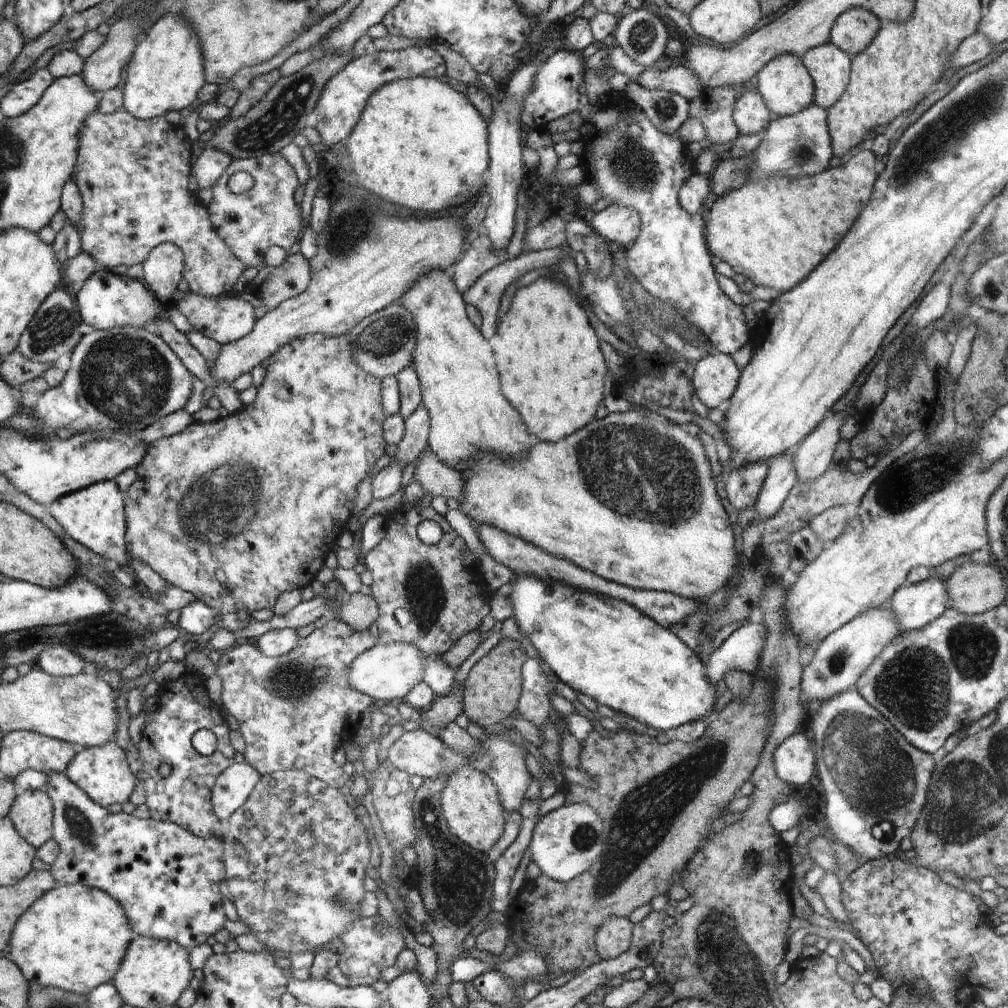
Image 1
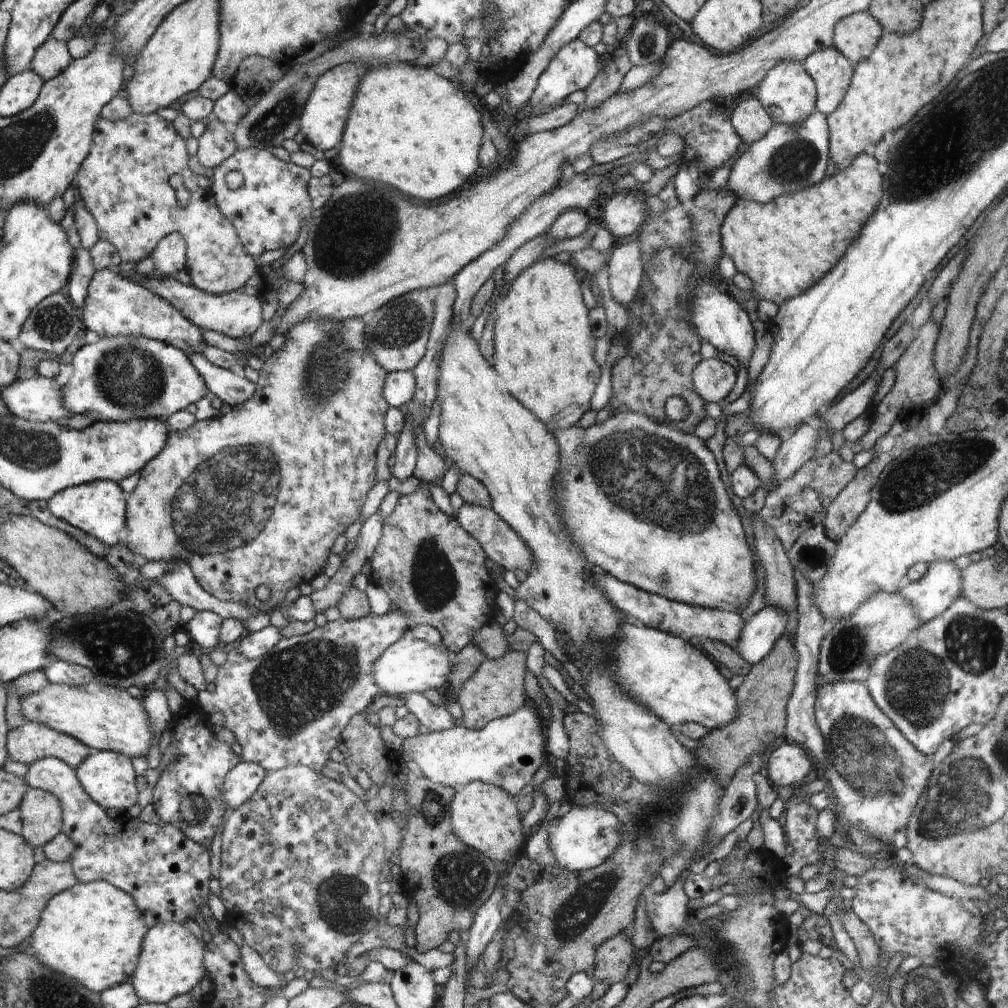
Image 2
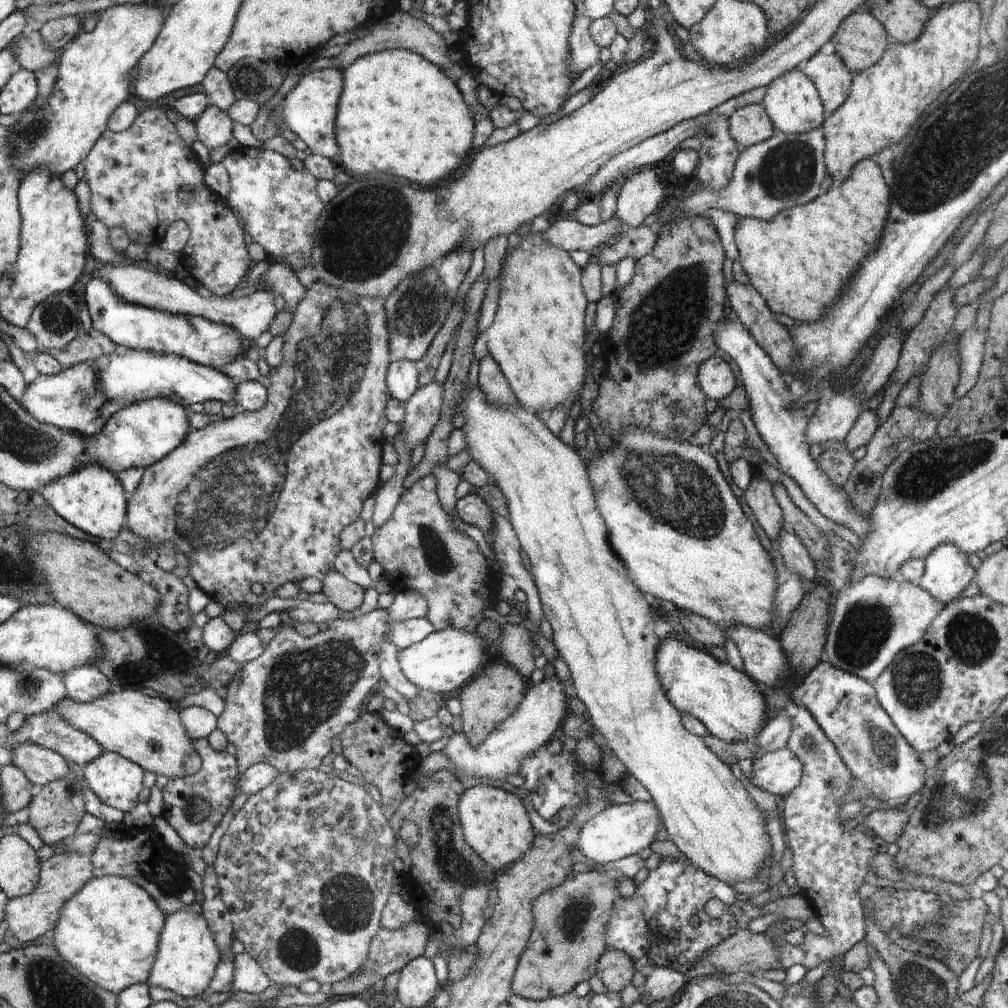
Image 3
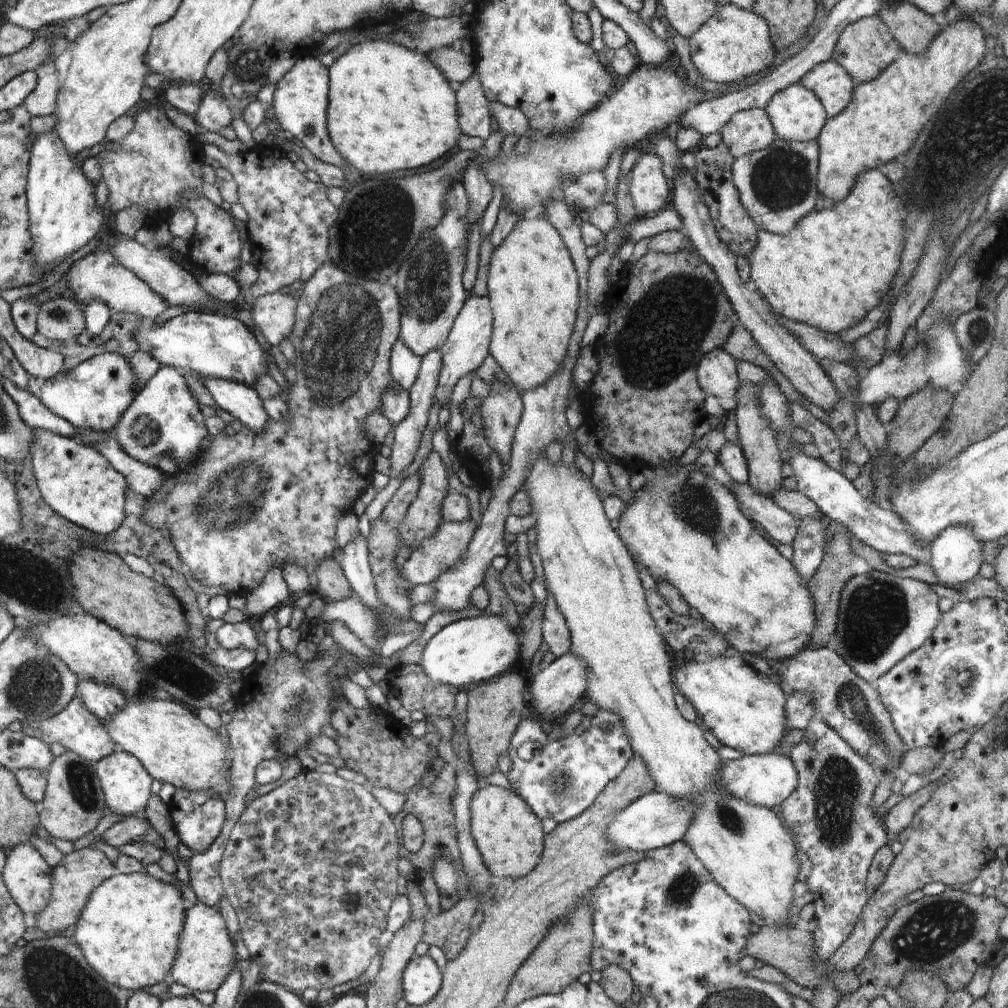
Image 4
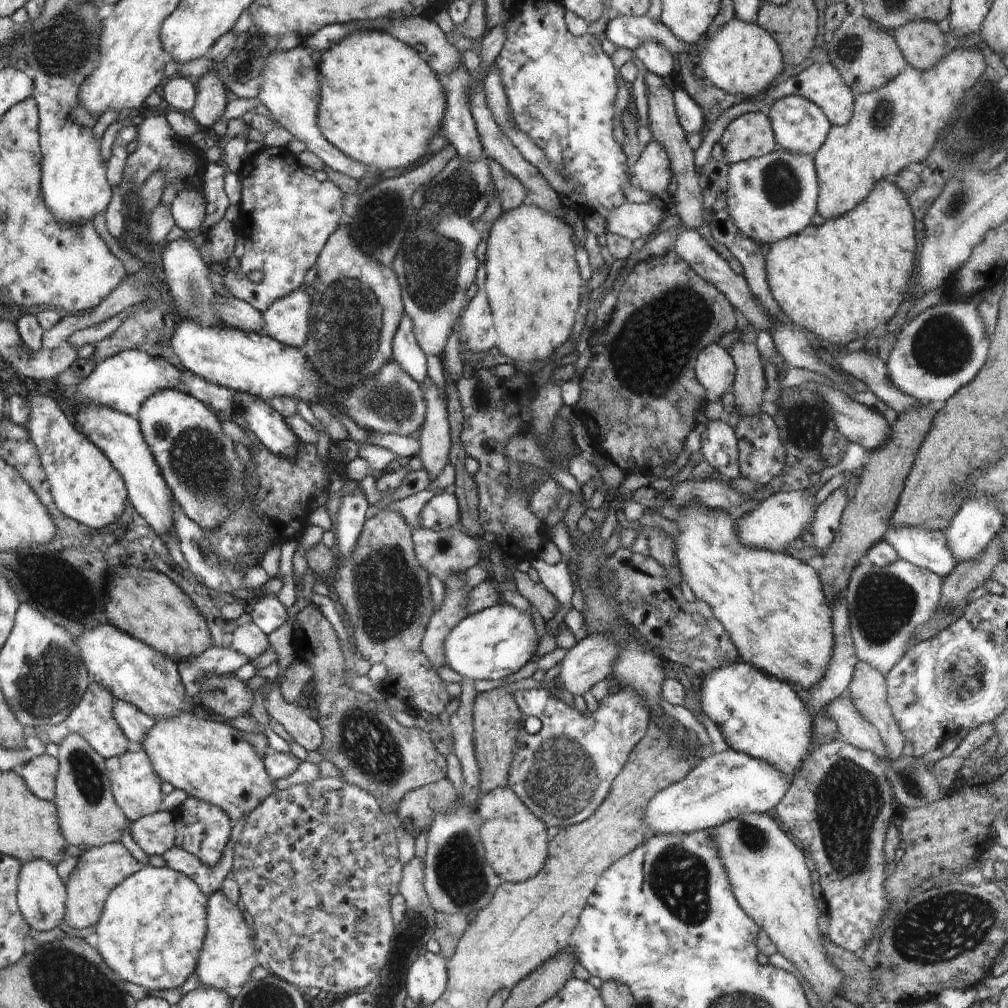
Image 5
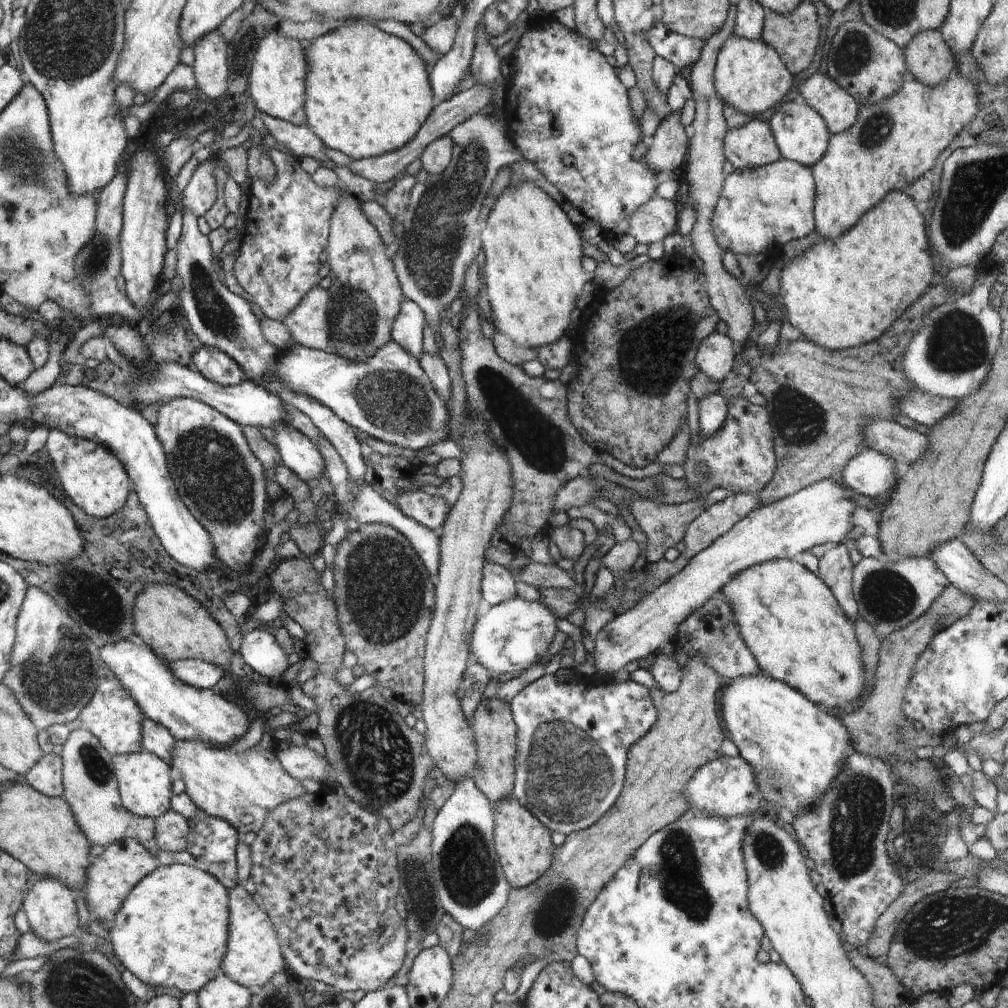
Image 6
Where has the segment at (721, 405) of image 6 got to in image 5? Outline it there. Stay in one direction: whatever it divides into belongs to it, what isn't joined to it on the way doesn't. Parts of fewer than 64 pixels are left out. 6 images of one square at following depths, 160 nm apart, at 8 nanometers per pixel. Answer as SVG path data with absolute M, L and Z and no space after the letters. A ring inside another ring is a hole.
M726 417L710 419L701 434L702 459L719 472L720 476L735 479L741 476L735 430L728 425Z

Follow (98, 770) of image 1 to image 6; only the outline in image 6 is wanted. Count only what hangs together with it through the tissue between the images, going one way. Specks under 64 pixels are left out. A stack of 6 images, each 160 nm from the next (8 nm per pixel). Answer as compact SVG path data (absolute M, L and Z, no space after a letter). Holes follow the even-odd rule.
M151 752L113 755L111 763L114 765L115 775L119 781L119 792L122 796L124 808L139 817L153 819L164 815L170 810L172 798L172 770L167 761Z

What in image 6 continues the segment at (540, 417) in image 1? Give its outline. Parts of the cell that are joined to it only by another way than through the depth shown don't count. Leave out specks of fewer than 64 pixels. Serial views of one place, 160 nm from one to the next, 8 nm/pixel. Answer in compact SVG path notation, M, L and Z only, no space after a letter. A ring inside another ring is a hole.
M527 180L509 185L496 199L481 231L485 254L483 278L496 330L507 334L517 345L536 350L556 342L566 334L570 313L576 308L584 284L591 279L582 266L584 254L577 226L544 189Z

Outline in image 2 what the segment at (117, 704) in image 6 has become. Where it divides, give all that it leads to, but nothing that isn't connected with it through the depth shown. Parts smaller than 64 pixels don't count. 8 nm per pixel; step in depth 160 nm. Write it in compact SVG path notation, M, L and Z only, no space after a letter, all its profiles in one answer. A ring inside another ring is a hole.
M25 722L8 734L7 752L14 762L26 766L34 764L36 760L52 757L62 760L74 770L92 754L92 750L76 738L36 722Z

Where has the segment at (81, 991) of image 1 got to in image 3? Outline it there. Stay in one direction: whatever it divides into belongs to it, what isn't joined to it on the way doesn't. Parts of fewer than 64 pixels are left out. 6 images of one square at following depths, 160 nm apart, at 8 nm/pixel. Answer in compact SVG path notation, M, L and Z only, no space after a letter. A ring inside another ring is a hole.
M94 876L60 908L60 917L53 930L54 948L64 962L68 962L88 980L96 980L100 988L118 995L132 984L147 983L152 964L156 961L156 952L159 952L165 916L148 892L134 882L116 876Z

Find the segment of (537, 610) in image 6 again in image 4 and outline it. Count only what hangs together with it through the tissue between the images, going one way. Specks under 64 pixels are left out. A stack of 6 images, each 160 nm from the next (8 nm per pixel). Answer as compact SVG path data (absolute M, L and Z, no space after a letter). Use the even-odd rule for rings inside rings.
M482 613L462 618L443 627L428 640L420 665L432 682L439 685L468 686L474 682L491 681L498 674L508 673L520 658L520 644L516 632L504 617Z

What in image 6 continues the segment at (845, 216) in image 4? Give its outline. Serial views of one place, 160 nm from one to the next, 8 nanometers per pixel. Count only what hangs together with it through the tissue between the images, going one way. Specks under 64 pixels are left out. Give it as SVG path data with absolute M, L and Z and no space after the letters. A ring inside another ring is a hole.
M890 191L874 208L865 212L861 219L847 230L838 241L818 238L817 242L807 249L798 258L789 261L789 264L783 268L780 277L779 292L782 306L786 306L788 310L789 322L798 328L804 338L810 339L817 345L830 350L842 350L857 347L877 338L880 338L891 327L891 324L896 320L902 312L912 306L924 294L934 278L934 273L938 268L934 268L932 250L930 249L928 234L924 228L924 219L922 214L916 209L915 200L910 197L906 191Z

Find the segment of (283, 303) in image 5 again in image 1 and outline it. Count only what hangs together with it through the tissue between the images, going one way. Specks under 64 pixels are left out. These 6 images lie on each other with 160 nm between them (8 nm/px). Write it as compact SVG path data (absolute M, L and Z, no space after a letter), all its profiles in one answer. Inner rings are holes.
M192 291L181 292L181 295L175 300L174 307L186 316L186 320L190 322L190 326L193 326L194 331L214 339L222 346L250 335L258 320L255 308L238 294L203 297Z

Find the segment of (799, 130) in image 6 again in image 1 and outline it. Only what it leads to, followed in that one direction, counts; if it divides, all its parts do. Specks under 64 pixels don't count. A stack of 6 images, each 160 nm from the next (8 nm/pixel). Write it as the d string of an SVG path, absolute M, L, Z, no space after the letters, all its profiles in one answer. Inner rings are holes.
M783 54L770 60L760 72L758 76L758 86L756 91L760 93L764 104L772 113L773 117L783 117L786 115L798 114L802 109L813 104L815 86L804 66L801 56Z

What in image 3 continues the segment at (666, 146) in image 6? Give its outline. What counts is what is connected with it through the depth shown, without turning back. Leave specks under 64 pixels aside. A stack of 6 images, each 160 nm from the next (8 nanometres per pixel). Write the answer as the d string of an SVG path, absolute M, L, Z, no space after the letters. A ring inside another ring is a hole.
M650 170L636 171L628 176L616 196L616 218L628 228L650 222L666 202L664 187Z

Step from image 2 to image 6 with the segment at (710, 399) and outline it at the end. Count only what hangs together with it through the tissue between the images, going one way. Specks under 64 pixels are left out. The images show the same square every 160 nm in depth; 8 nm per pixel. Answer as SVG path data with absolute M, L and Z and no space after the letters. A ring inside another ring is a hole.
M714 331L698 345L695 361L704 374L722 382L724 378L732 376L736 352L736 344L728 335Z

